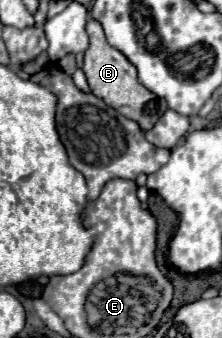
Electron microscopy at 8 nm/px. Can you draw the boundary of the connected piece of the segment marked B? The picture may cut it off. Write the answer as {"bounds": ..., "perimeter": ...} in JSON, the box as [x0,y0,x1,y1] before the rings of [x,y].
{"bounds":[82,18,168,132],"perimeter":[[[90,18],[88,24],[86,24],[86,32],[90,36],[90,46],[84,52],[84,66],[82,66],[82,70],[84,70],[86,78],[88,78],[88,86],[90,86],[92,94],[102,98],[108,106],[116,108],[116,112],[120,112],[122,116],[128,116],[130,120],[136,120],[140,124],[140,128],[146,132],[168,110],[166,102],[162,98],[158,98],[156,94],[152,94],[148,88],[144,88],[138,82],[136,68],[126,60],[124,54],[120,54],[116,48],[112,48],[106,42],[104,30],[102,30],[98,20]]]}

